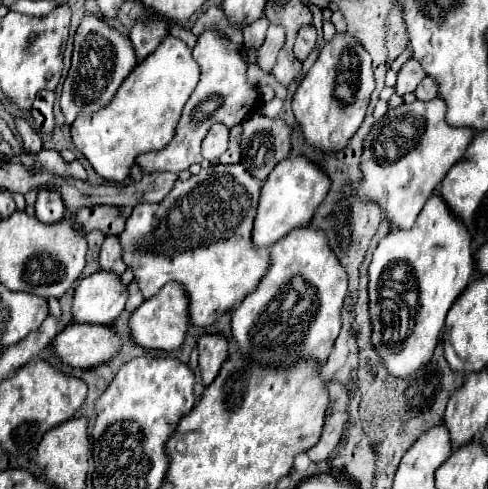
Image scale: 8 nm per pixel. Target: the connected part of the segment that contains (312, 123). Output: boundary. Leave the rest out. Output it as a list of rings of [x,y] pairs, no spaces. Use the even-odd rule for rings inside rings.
[[[337,32],[333,40],[323,44],[315,64],[303,76],[293,96],[293,114],[303,128],[307,144],[319,150],[343,150],[361,126],[373,90],[375,78],[367,50],[353,34]]]

